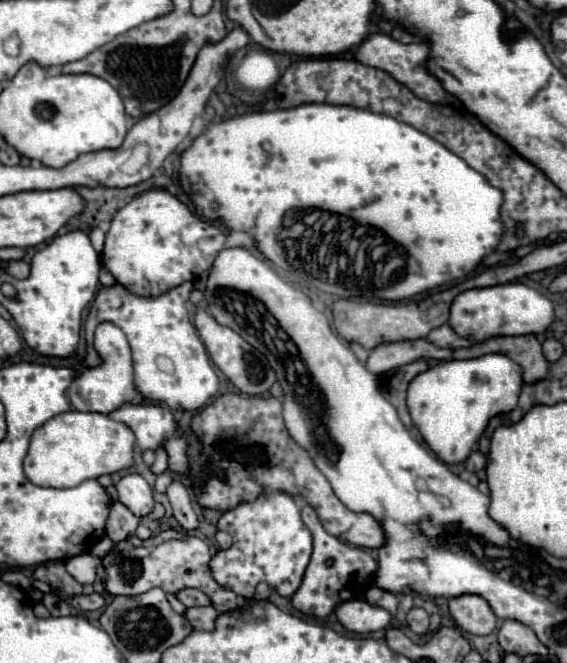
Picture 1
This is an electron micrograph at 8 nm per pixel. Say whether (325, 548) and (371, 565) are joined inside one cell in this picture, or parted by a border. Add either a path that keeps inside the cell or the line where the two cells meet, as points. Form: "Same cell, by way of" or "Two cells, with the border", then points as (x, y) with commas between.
Same cell, by way of (348, 552)

